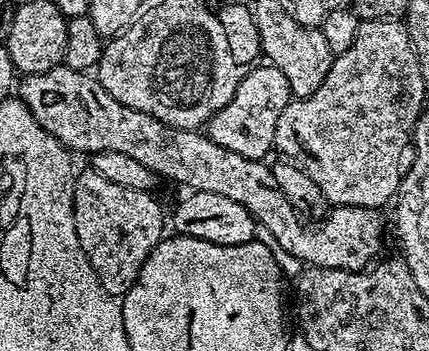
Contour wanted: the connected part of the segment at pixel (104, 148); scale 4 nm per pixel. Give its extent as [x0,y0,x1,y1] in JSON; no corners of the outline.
[19,67,385,273]

